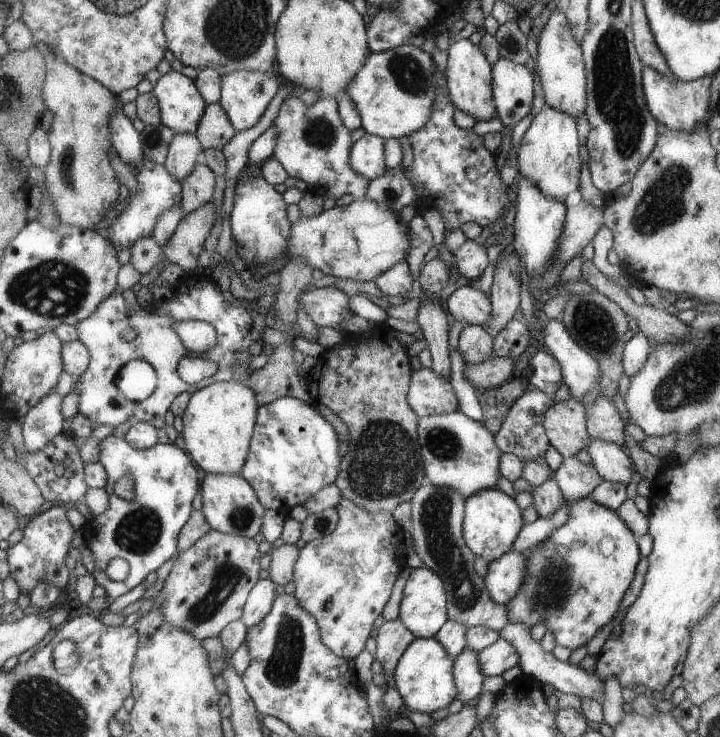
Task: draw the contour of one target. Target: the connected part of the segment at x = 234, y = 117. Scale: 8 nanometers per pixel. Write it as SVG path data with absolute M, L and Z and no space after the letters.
M232 70L229 74L220 75L221 90L218 100L219 106L224 108L229 122L235 128L235 132L251 128L263 116L269 101L276 96L280 88L279 80L273 71L259 72L248 70Z

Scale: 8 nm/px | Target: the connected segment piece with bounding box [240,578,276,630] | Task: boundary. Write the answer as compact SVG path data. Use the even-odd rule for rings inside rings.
M260 579L255 588L248 594L244 604L244 613L241 614L240 621L248 628L255 626L257 622L263 620L263 617L272 608L275 584L271 580Z

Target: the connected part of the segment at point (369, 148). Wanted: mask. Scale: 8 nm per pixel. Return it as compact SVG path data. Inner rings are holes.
M365 133L352 144L349 163L357 174L364 175L369 181L386 170L383 158L385 139Z

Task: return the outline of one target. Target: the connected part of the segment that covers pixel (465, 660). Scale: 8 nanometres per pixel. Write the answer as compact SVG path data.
M468 645L452 659L452 674L456 682L456 699L463 705L480 694L485 680L479 654Z

